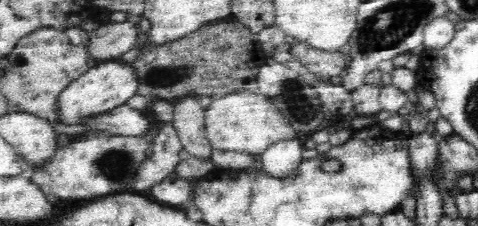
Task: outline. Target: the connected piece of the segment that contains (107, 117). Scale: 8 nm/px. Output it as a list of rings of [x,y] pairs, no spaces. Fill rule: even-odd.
[[[123,104],[103,116],[97,116],[95,120],[89,120],[85,125],[91,132],[103,131],[121,138],[143,138],[149,134],[153,124],[143,111]]]

